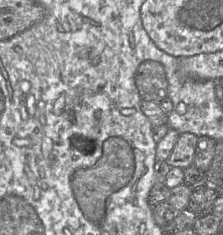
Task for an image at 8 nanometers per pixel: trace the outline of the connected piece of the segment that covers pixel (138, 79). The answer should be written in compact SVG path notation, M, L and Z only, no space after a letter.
M153 60L142 62L135 71L134 81L142 100L160 103L167 98L168 82L161 63Z

